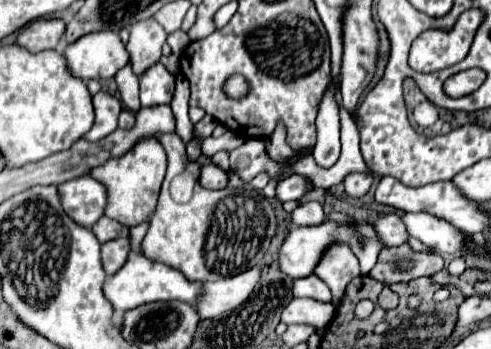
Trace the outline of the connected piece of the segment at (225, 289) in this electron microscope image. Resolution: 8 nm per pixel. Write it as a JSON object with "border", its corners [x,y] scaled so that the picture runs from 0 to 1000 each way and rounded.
{"border":[[[515,765],[479,794],[462,794],[438,811],[418,811],[422,845],[413,851],[413,868],[405,868],[401,880],[409,914],[438,908],[495,874],[511,851],[519,817],[527,811],[527,794],[532,794],[532,765]]]}

